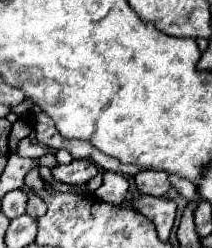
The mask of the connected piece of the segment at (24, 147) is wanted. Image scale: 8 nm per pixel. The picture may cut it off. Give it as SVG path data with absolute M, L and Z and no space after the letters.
M28 137L20 139L18 141L18 147L16 147L16 153L20 157L42 157L46 151L48 151L46 147L40 147L38 143L32 143Z

